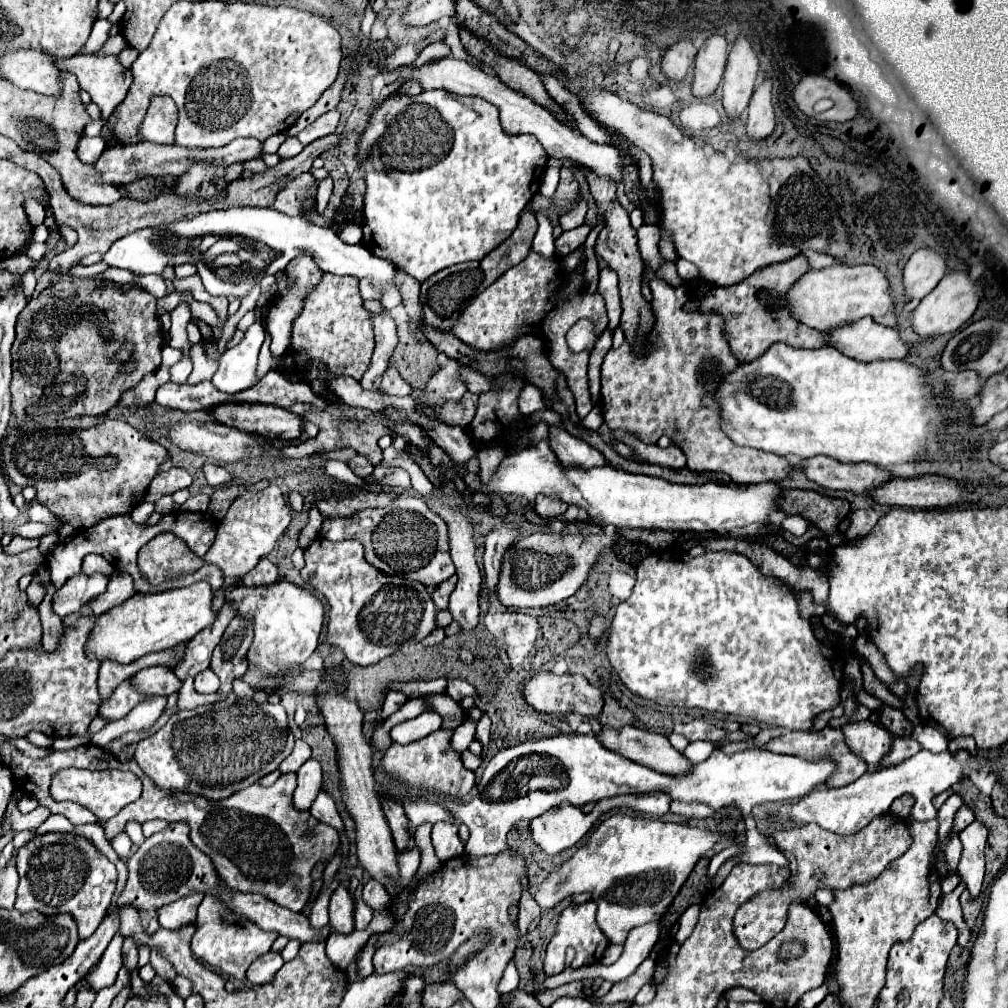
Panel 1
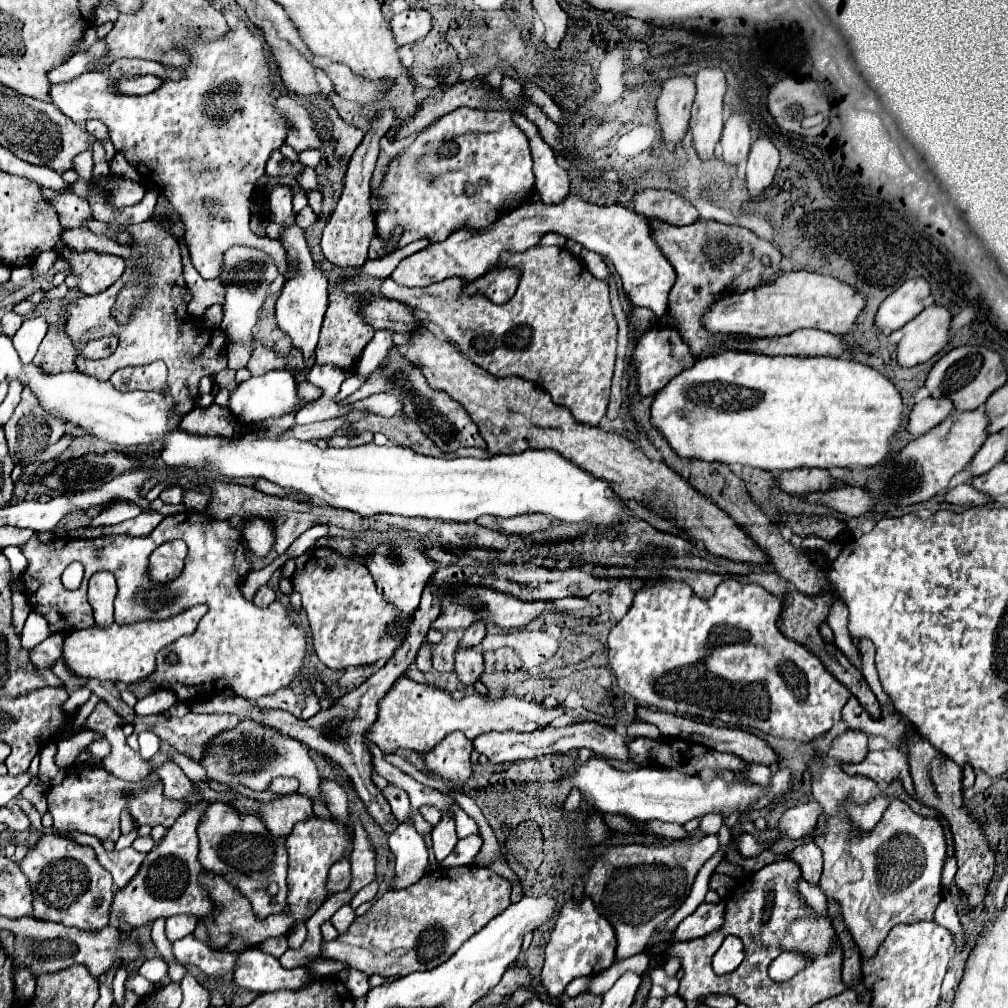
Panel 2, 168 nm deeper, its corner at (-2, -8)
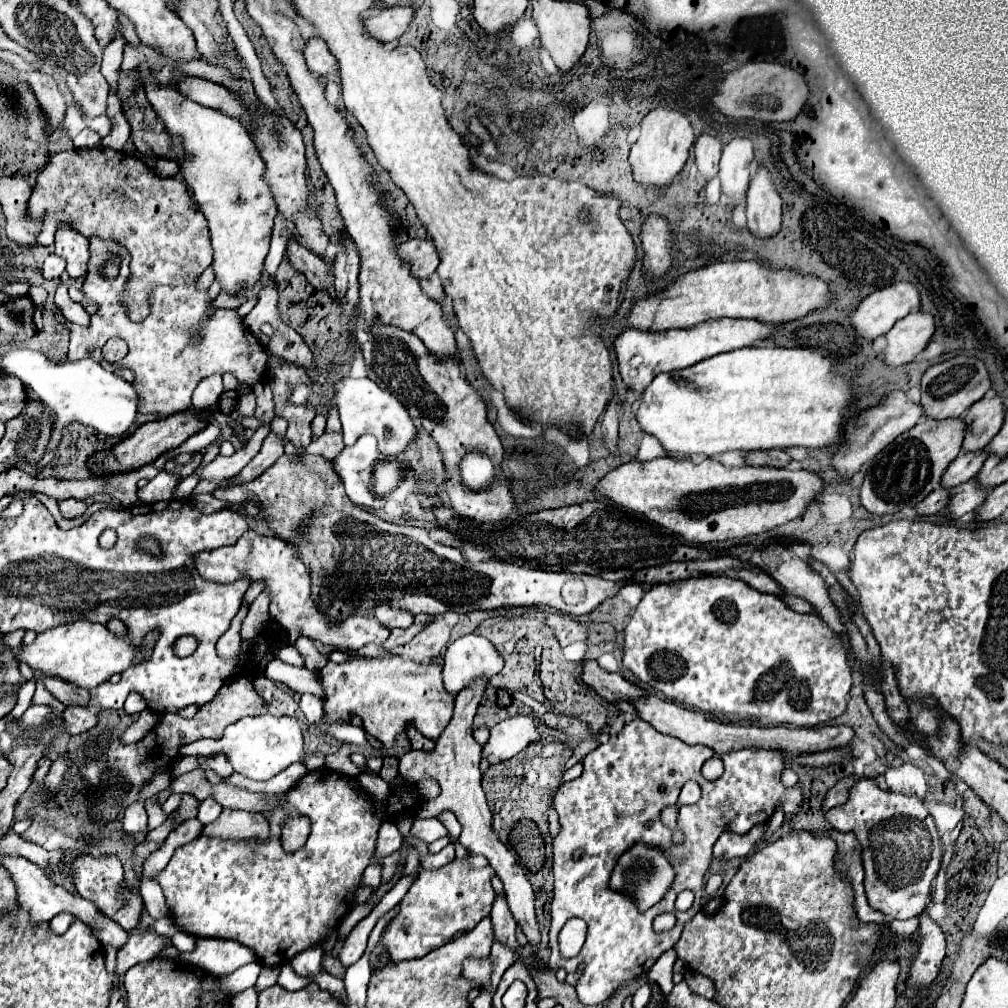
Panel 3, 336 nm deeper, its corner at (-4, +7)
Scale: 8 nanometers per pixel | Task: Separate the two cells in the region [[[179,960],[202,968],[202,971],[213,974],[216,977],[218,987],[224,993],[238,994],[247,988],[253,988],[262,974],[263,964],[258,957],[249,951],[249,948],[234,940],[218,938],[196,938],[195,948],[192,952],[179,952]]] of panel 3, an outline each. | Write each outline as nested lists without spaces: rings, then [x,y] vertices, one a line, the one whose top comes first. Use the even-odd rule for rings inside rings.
[[[196,938],[192,952],[179,952],[179,960],[202,968],[213,976],[232,974],[251,962],[259,962],[249,948],[234,940],[218,938]]]
[[[260,961],[251,962],[251,964],[246,964],[242,966],[242,968],[238,968],[238,970],[235,970],[232,974],[216,977],[216,980],[221,991],[235,995],[247,990],[247,988],[253,988],[262,971],[263,964],[260,964]]]

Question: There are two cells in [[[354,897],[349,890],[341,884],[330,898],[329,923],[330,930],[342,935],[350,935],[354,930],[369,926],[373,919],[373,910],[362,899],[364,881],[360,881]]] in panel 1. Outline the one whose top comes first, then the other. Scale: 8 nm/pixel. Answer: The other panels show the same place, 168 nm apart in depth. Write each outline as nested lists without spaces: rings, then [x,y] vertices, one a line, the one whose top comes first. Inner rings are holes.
[[[360,881],[359,887],[356,888],[354,894],[355,909],[354,909],[354,925],[357,927],[357,930],[366,928],[369,926],[371,920],[373,919],[373,910],[370,908],[362,899],[362,888],[365,886],[364,881]]]
[[[341,884],[330,898],[329,923],[330,930],[335,930],[342,935],[350,935],[357,927],[354,925],[354,898],[349,890]]]

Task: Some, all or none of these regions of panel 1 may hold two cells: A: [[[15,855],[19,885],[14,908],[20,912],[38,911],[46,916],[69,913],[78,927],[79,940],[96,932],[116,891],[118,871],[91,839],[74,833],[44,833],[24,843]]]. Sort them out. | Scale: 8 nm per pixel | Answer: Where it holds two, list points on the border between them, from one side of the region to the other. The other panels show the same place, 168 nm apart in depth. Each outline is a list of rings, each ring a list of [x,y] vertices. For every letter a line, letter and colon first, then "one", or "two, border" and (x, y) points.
A: one

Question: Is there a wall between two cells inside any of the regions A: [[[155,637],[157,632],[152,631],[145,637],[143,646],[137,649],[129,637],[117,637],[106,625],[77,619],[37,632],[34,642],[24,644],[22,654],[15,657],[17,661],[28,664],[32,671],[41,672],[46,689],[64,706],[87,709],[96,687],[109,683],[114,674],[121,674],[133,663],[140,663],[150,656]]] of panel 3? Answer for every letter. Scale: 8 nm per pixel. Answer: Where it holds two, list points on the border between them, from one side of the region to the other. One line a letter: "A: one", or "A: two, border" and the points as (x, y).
A: two, border (44, 677), (50, 675), (92, 692)

